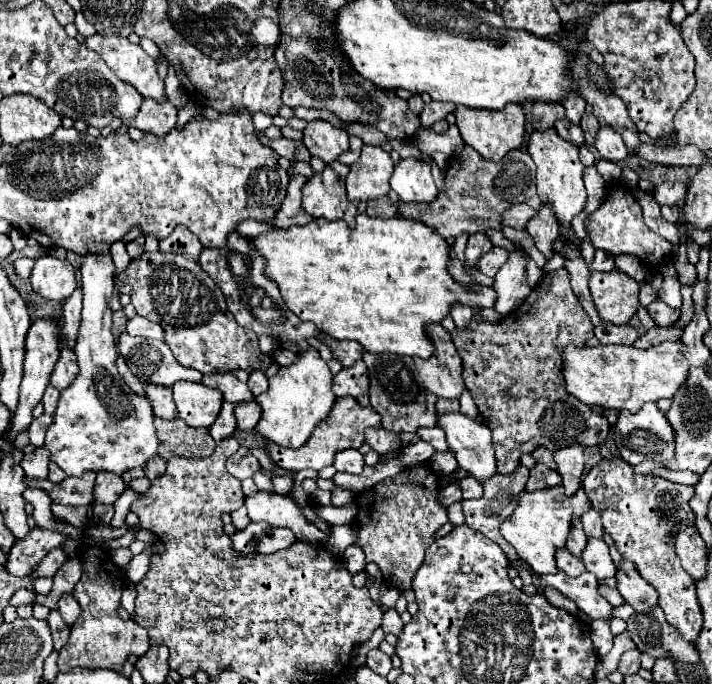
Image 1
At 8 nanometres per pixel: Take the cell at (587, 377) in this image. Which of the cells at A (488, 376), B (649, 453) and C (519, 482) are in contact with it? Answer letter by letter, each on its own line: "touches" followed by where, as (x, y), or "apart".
A: touches (563, 379)
B: touches (638, 409)
C: apart

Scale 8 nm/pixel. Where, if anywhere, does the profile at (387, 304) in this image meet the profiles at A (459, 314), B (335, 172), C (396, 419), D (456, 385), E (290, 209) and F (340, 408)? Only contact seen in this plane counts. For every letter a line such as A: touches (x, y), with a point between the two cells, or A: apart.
A: touches (459, 303)
B: touches (339, 219)
C: touches (388, 352)
D: touches (430, 341)
E: touches (294, 224)
F: apart

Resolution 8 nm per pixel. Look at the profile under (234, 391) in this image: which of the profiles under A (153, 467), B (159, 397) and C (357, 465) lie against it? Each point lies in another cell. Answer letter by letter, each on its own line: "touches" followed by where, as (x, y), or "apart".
A: apart
B: apart
C: apart

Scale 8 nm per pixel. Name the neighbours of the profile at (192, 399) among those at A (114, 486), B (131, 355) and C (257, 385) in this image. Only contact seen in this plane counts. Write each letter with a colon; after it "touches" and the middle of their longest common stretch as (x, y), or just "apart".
A: apart
B: touches (185, 381)
C: apart

